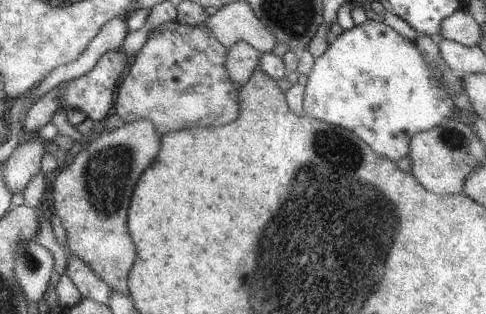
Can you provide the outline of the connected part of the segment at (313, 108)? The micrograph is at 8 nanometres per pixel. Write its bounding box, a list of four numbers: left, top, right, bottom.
[303,19,454,163]

